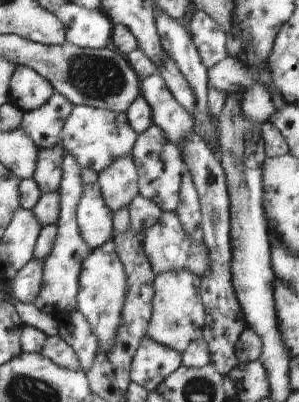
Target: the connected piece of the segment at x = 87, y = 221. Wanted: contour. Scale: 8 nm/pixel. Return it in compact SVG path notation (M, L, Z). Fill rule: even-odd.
M98 181L84 184L76 210L76 221L82 239L90 249L111 242L115 234L114 213L106 204Z

